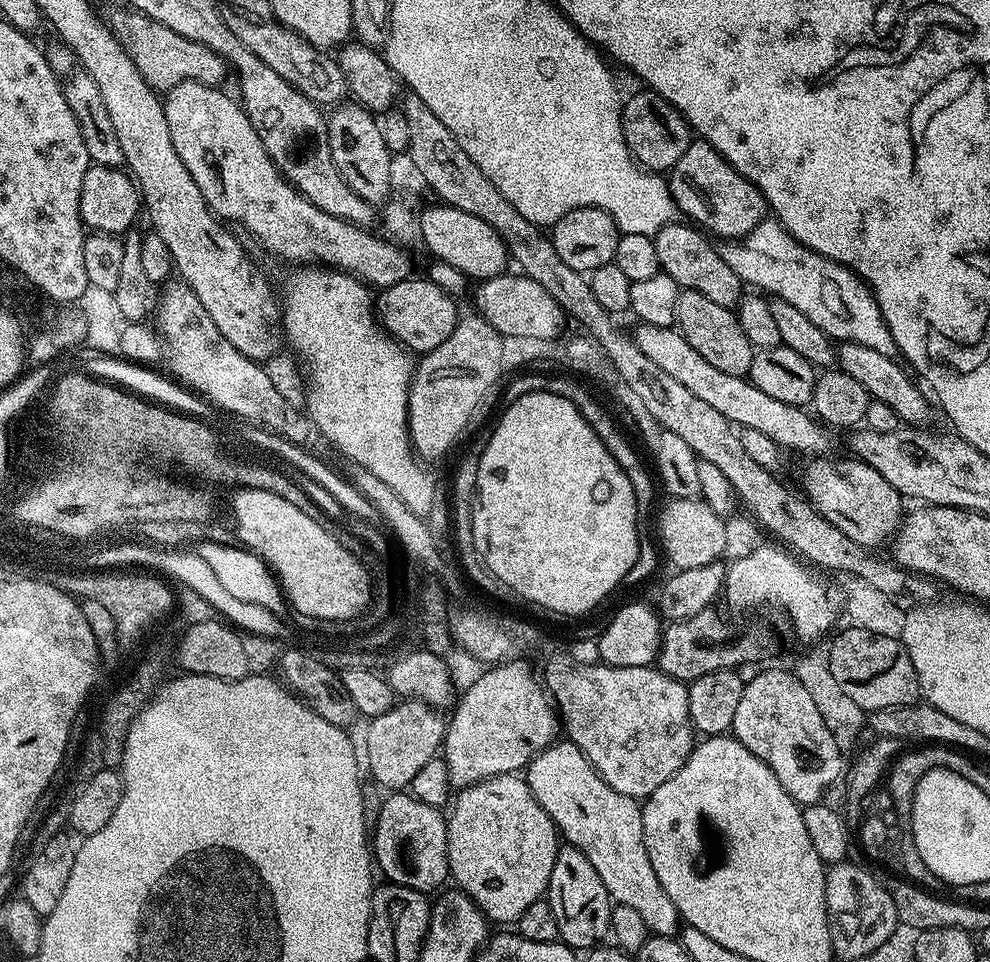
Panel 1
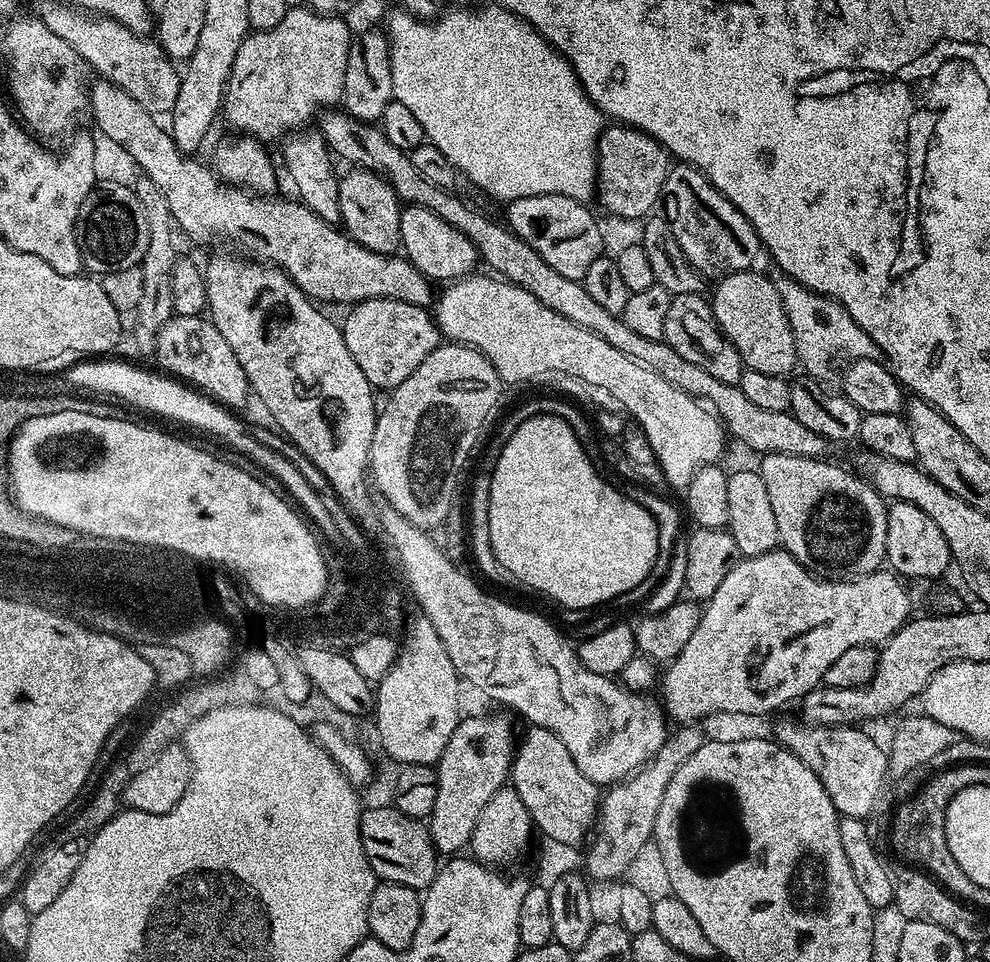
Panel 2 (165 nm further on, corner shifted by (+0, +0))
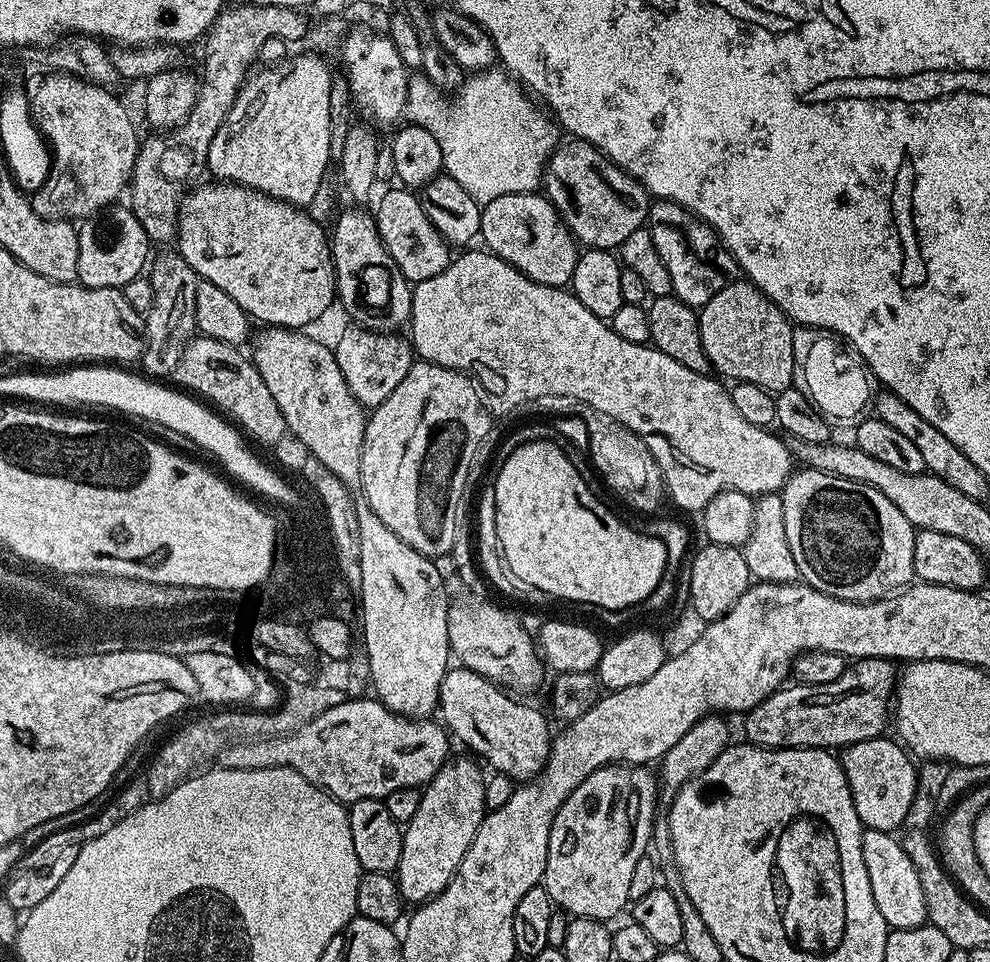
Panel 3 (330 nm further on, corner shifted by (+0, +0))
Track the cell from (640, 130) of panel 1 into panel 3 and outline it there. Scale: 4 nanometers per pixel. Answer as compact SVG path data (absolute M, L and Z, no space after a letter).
M575 138L567 142L557 146L544 165L543 191L577 243L586 248L617 249L634 230L645 225L649 194L629 172L623 172L590 142Z

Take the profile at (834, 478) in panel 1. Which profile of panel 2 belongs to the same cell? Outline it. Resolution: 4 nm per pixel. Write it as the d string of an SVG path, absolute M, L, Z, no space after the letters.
M897 500L888 504L884 558L891 571L909 581L932 580L935 576L942 575L952 564L946 534L942 534L942 530L938 530L938 526L934 526L934 521L927 514L922 514L922 510L918 510L918 506L905 500Z

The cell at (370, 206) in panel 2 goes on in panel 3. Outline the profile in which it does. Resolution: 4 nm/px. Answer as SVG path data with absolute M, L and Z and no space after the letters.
M352 206L336 220L332 232L330 228L330 247L332 261L336 271L336 295L338 303L345 308L351 323L361 328L369 328L375 332L396 332L400 327L407 325L412 319L412 289L397 262L387 252L386 246L380 237L376 217L371 211L363 212L363 207Z

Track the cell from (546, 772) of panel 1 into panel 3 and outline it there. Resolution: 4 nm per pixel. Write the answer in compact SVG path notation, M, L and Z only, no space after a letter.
M452 666L442 678L438 712L444 715L447 731L470 751L477 752L472 754L485 765L488 763L493 773L508 776L513 782L527 782L546 766L554 732L548 729L547 715L544 717L538 709L507 694L512 695L482 674L463 666Z

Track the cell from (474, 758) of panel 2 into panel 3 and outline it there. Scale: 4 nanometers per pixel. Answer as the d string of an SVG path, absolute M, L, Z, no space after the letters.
M452 758L442 765L436 777L421 791L414 818L403 825L402 858L394 877L402 900L409 905L425 904L446 887L450 878L454 878L466 850L470 850L470 842L474 842L478 826L484 821L486 776L480 773L481 765L472 760Z

